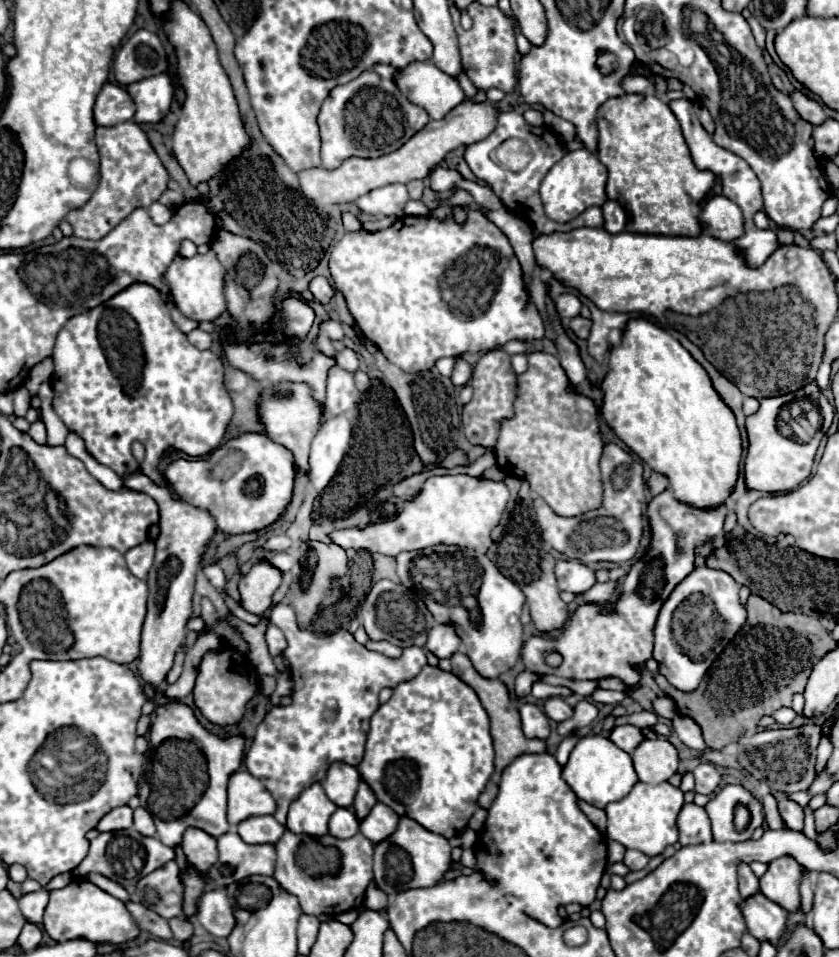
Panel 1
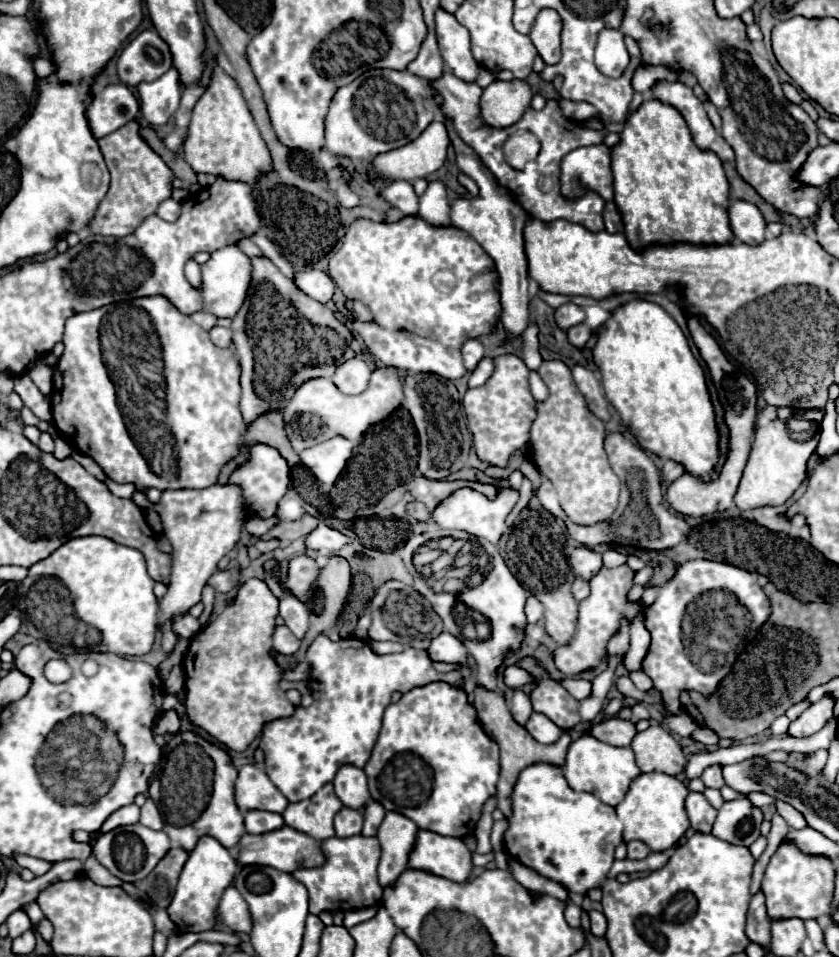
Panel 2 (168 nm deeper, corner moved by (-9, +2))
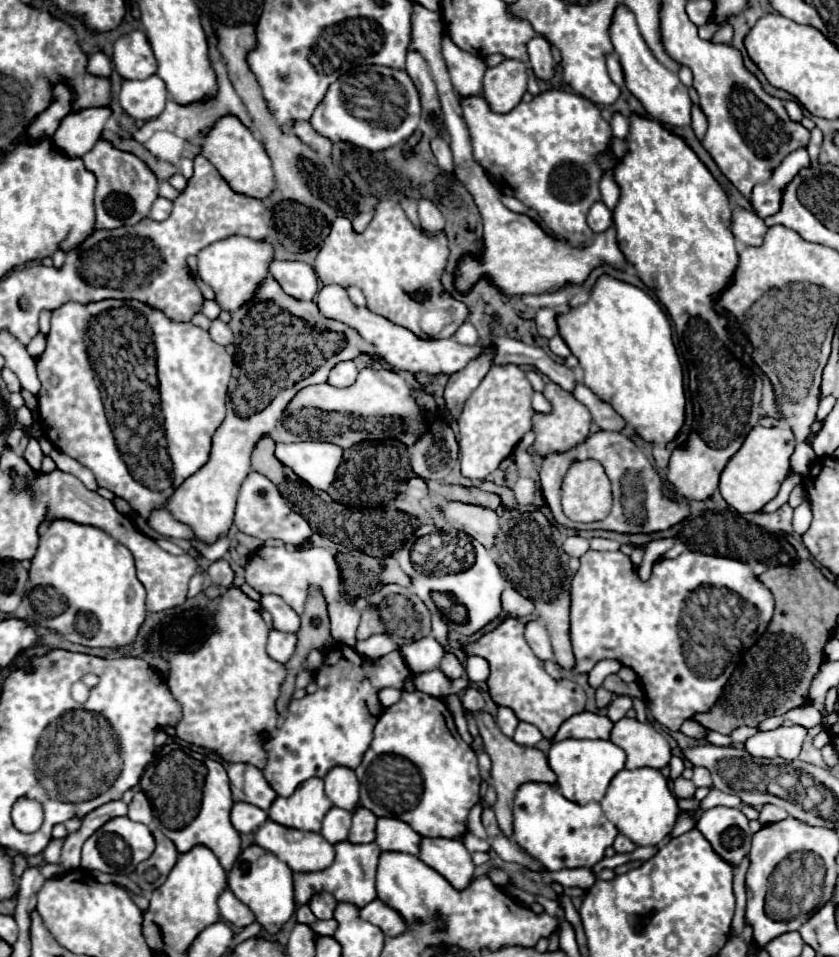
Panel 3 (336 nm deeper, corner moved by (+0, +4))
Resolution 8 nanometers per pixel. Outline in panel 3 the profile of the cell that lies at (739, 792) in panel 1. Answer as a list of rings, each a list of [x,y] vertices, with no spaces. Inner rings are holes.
[[[716,806],[704,810],[696,828],[710,842],[712,850],[734,868],[750,852],[752,832],[748,826],[748,818],[738,808]]]

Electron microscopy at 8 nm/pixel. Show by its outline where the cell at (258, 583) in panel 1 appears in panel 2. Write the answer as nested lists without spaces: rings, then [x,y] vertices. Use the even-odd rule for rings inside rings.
[[[249,578],[241,584],[235,600],[191,640],[189,652],[183,658],[189,674],[185,706],[191,722],[231,750],[245,750],[263,724],[291,716],[295,710],[279,688],[281,668],[271,656],[271,634],[277,614],[279,600],[269,586],[259,578]]]

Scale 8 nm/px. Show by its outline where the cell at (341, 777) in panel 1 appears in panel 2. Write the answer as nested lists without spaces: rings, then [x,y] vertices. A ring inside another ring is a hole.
[[[345,764],[339,768],[333,780],[335,794],[343,802],[343,806],[359,810],[369,802],[369,790],[367,790],[367,776],[361,768],[355,768],[351,764]]]

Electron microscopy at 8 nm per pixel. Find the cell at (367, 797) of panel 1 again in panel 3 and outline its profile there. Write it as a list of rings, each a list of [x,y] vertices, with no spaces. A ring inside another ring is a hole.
[[[358,806],[354,810],[354,820],[352,820],[352,828],[350,828],[350,842],[374,842],[376,838],[376,816],[370,814],[370,810]]]

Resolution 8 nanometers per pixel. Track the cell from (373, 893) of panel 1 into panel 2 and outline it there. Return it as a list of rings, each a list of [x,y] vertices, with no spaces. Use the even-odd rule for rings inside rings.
[[[387,812],[379,826],[377,838],[381,842],[381,862],[379,862],[379,884],[381,888],[395,886],[397,878],[407,868],[407,856],[415,844],[417,824],[399,812]]]

